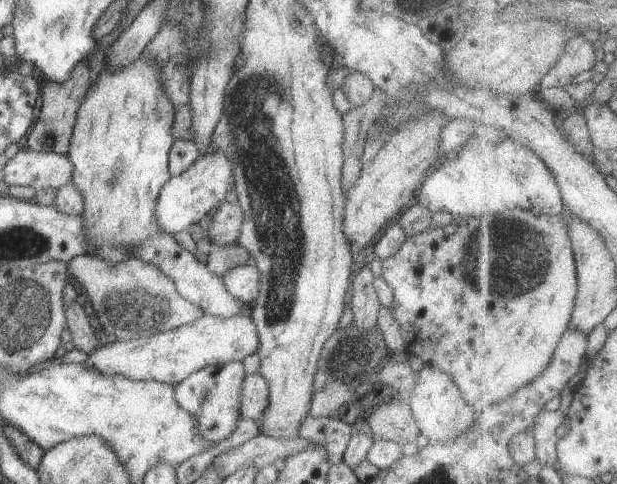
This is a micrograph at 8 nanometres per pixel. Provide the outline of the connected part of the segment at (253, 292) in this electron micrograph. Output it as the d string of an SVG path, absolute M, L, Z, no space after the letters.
M250 261L227 271L222 277L227 291L243 305L252 306L259 295L259 271Z

